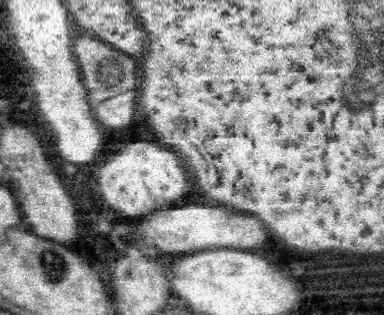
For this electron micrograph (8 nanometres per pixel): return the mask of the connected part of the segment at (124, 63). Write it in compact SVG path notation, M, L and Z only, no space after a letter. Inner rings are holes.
M84 32L82 38L76 38L73 51L75 58L80 63L84 83L86 83L89 99L88 102L93 105L113 98L122 92L128 92L130 89L138 89L142 81L140 70L136 66L135 57L130 57L124 51L118 50L106 41L102 41L93 34Z

